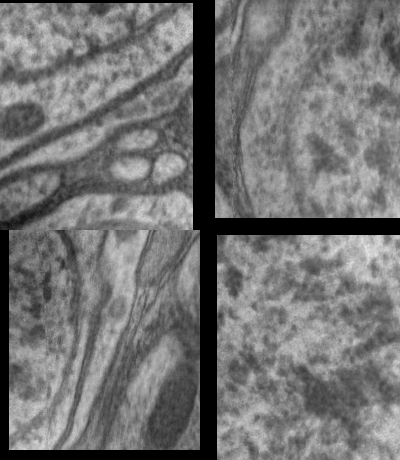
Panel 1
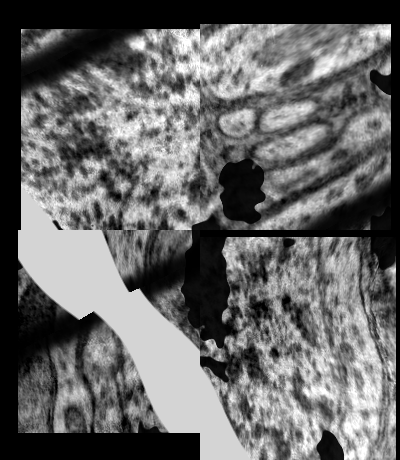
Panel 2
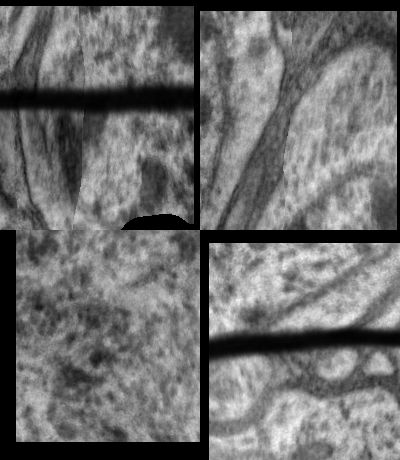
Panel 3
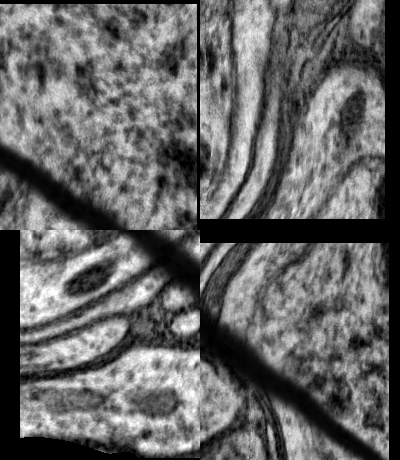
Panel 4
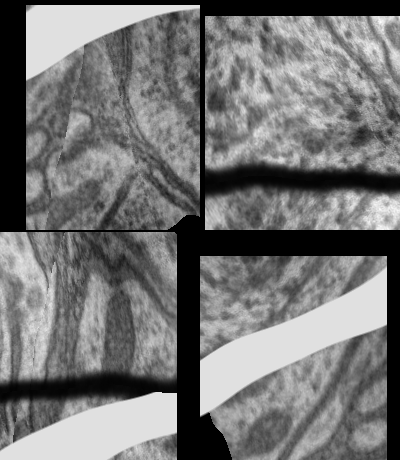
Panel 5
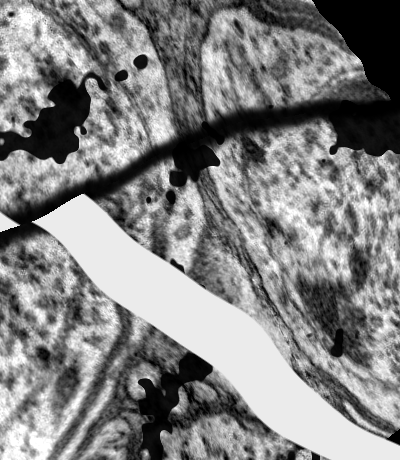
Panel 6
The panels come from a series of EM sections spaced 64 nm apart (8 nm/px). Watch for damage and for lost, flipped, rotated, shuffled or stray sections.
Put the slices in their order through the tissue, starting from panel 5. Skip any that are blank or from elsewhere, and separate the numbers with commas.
5, 1, 2, 4, 3, 6

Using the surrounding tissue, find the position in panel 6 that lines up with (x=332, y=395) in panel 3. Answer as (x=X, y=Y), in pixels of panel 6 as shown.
(x=188, y=423)

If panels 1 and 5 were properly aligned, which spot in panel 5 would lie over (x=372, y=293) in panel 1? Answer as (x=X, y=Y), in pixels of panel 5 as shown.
(x=279, y=113)

